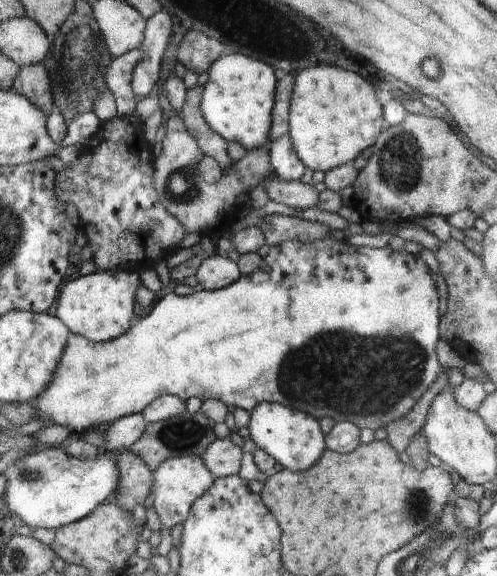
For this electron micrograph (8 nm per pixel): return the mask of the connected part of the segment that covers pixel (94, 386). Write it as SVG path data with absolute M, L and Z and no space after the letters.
M325 237L305 241L287 241L279 246L270 245L267 256L263 257L259 268L249 276L242 274L229 287L206 291L197 288L193 294L178 295L169 292L155 304L155 307L145 317L139 317L137 324L131 330L121 335L119 339L107 342L92 342L85 337L73 333L73 340L68 340L69 348L65 348L65 360L60 360L61 368L57 368L57 380L53 386L47 386L41 395L32 401L37 408L36 420L48 421L49 426L69 428L75 435L94 430L100 424L115 423L116 420L132 414L142 414L144 408L151 406L152 400L163 395L175 395L184 401L191 396L204 401L207 399L220 400L225 406L243 408L247 412L255 410L260 403L277 403L309 413L317 419L333 417L335 422L350 422L360 429L377 430L397 419L403 419L416 403L428 392L428 388L436 382L441 366L437 362L437 344L439 342L439 312L437 302L439 294L435 288L435 280L429 274L430 268L425 266L421 255L409 254L401 250L397 252L391 247L373 249L371 247L356 247L348 241L342 242L336 238Z

